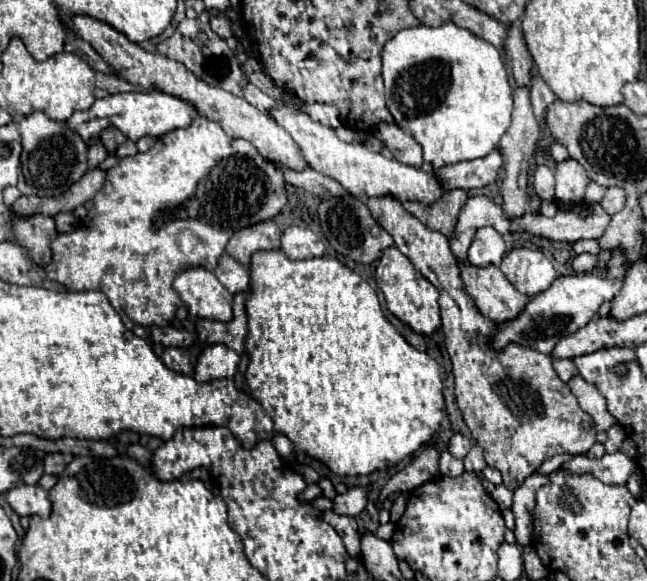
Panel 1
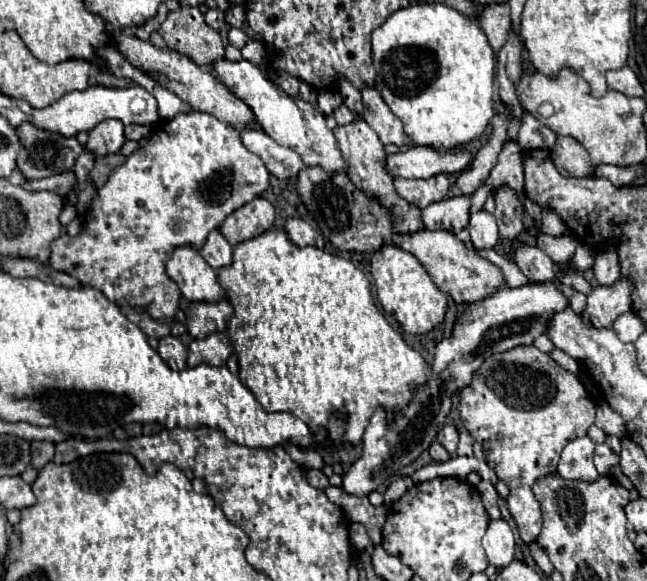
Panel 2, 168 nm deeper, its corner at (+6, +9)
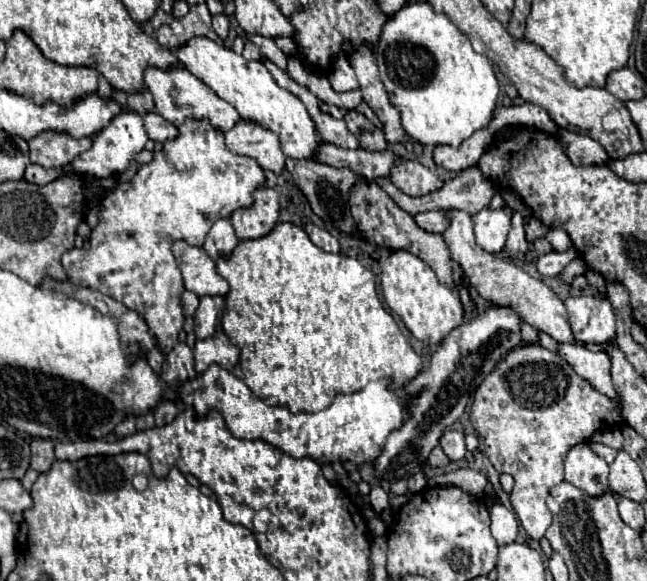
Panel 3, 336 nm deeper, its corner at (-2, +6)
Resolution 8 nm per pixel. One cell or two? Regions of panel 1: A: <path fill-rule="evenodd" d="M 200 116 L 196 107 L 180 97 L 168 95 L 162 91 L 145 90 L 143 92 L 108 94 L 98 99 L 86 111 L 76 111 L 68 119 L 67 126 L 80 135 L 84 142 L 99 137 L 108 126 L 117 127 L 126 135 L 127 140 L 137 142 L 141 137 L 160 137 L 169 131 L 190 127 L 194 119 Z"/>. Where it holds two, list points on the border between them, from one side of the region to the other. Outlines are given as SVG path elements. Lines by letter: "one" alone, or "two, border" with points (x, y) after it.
A: one

